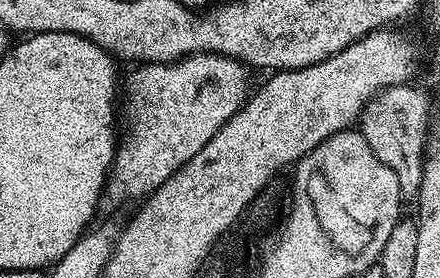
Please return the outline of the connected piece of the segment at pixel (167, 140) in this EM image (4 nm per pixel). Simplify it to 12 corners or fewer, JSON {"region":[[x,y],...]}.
{"region":[[218,52],[145,62],[103,193],[144,197],[245,105]]}

